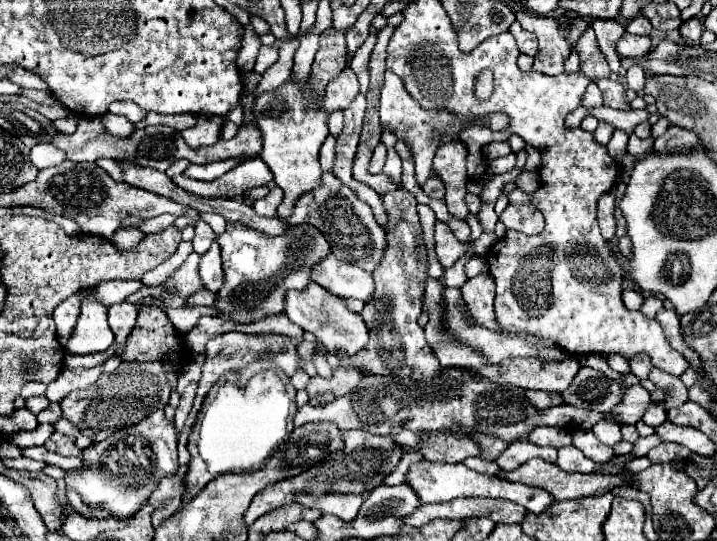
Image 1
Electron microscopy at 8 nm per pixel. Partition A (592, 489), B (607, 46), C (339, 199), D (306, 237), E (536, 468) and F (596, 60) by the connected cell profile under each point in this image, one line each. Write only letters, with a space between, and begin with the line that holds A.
A E
B
C
D
F

